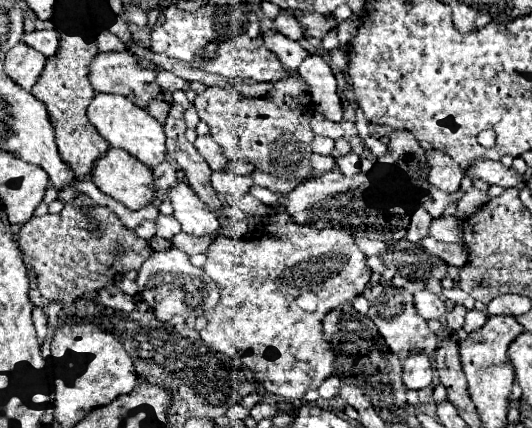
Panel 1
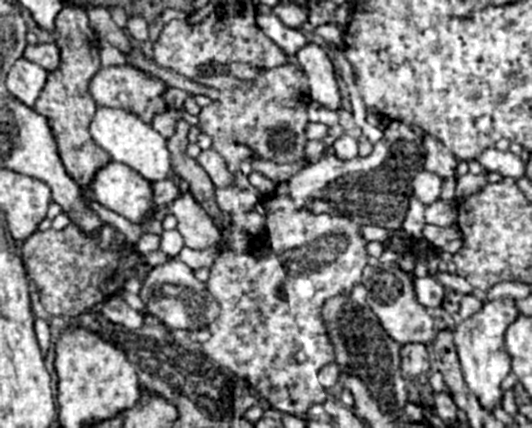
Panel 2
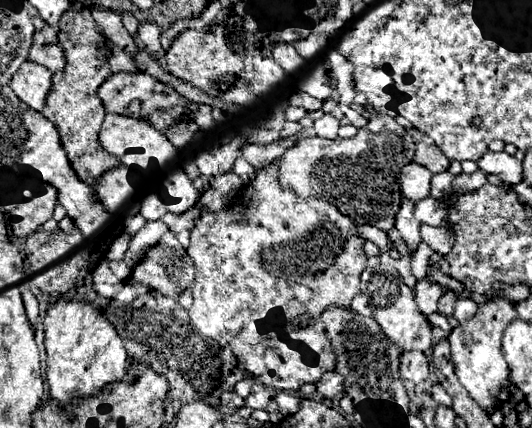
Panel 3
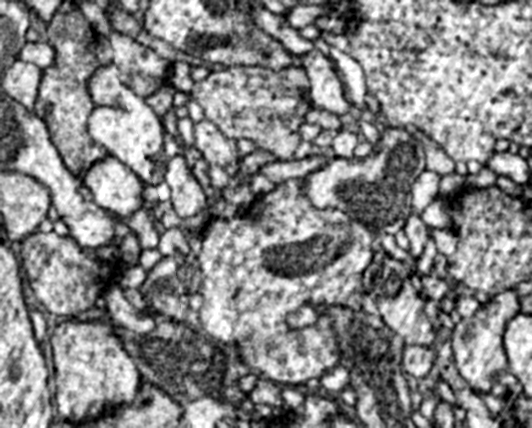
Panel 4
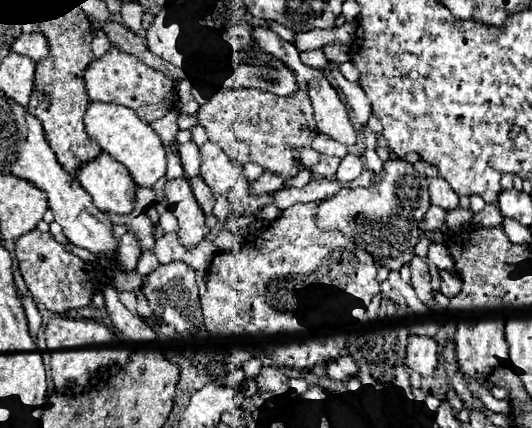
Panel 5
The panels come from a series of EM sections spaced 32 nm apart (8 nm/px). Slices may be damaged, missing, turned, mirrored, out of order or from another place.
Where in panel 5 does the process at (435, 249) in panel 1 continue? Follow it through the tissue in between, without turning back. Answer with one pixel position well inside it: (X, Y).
(451, 283)

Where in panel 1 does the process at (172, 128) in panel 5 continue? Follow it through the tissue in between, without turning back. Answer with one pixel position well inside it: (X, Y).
(159, 108)

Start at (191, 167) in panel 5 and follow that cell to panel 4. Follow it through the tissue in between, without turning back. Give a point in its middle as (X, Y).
(185, 126)

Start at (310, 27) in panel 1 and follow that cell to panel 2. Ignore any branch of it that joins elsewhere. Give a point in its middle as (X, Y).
(321, 14)

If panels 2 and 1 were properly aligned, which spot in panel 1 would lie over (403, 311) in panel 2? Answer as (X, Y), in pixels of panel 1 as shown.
(407, 325)

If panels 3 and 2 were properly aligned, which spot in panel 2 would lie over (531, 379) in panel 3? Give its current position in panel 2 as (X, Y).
(531, 371)

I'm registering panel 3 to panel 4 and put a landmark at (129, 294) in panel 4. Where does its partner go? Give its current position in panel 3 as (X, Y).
(114, 263)

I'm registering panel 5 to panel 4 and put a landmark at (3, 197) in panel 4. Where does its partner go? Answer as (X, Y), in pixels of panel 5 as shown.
(0, 198)

